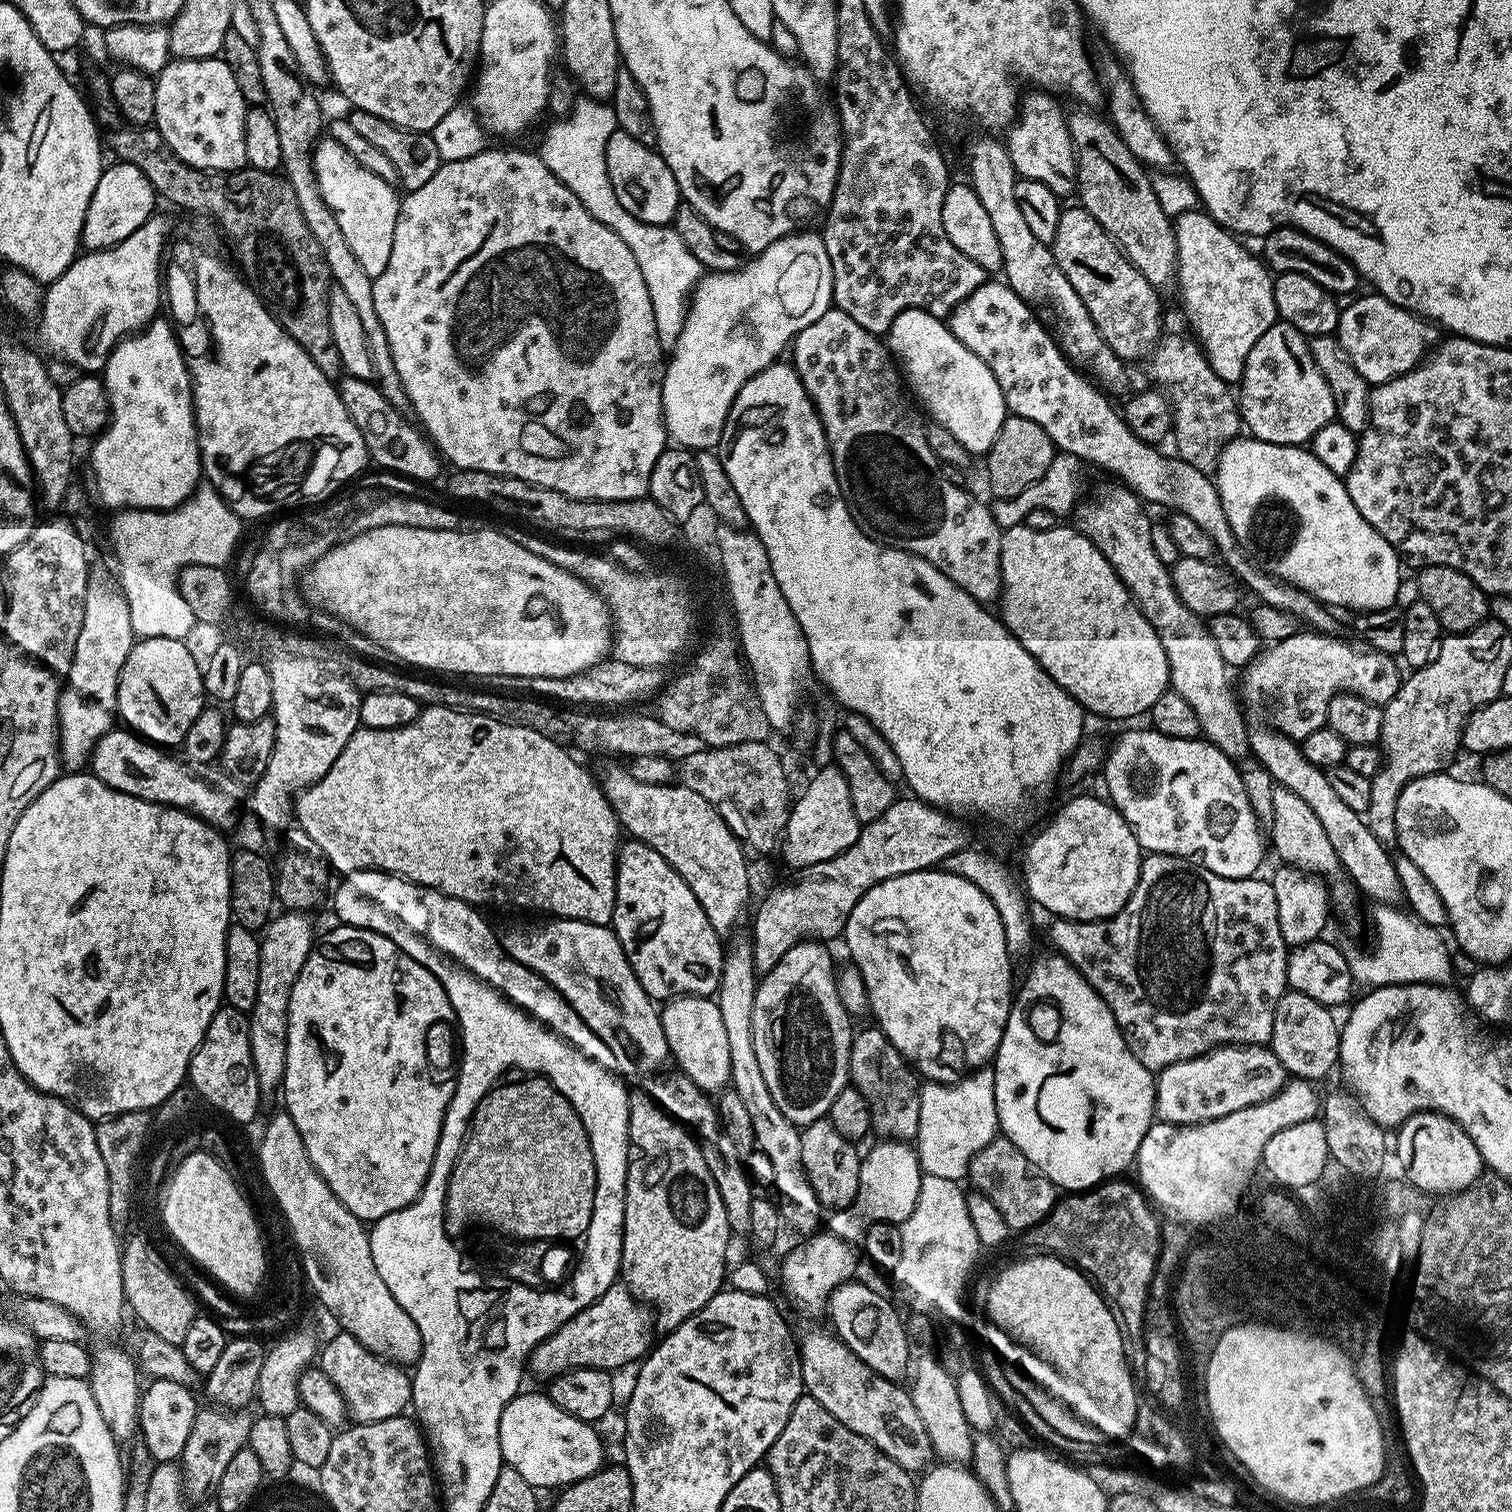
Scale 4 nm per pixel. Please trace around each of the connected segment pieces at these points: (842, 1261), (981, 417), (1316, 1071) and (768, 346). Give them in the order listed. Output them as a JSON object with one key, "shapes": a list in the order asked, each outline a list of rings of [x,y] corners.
{"shapes":[[[[817,1230],[811,1233],[811,1235],[809,1235],[807,1239],[805,1240],[808,1240],[808,1241],[806,1241],[805,1244],[798,1245],[797,1248],[794,1249],[793,1252],[790,1253],[789,1256],[785,1258],[784,1265],[782,1265],[780,1268],[780,1276],[782,1279],[784,1279],[784,1284],[786,1287],[788,1287],[789,1294],[792,1295],[794,1299],[796,1299],[796,1304],[798,1307],[801,1308],[802,1311],[823,1313],[825,1309],[827,1309],[828,1307],[828,1299],[830,1298],[830,1294],[833,1292],[833,1290],[836,1287],[838,1287],[838,1285],[845,1284],[848,1280],[853,1279],[853,1277],[857,1275],[856,1273],[856,1252],[858,1256],[858,1248],[857,1248],[857,1245],[855,1248],[855,1246],[852,1245],[850,1241],[843,1240],[843,1238],[840,1237],[838,1233],[823,1232],[823,1230]]],[[[921,308],[898,314],[890,329],[891,336],[890,351],[903,375],[907,379],[909,376],[920,387],[919,403],[926,412],[928,407],[927,415],[932,415],[935,423],[946,426],[946,430],[950,430],[968,452],[988,453],[990,446],[994,446],[994,438],[998,438],[998,430],[1006,415],[1002,390],[990,366],[986,366],[978,354],[962,346],[941,317],[931,316]]],[[[1299,990],[1285,991],[1274,1010],[1274,1030],[1270,1049],[1289,1077],[1317,1082],[1337,1067],[1340,1058],[1340,1030],[1327,1004],[1302,994]]],[[[797,230],[778,238],[766,250],[755,253],[749,262],[741,263],[732,272],[708,272],[701,276],[692,290],[688,310],[684,314],[682,334],[670,349],[664,366],[662,382],[662,410],[664,429],[673,445],[693,453],[707,452],[720,444],[726,418],[738,390],[754,374],[766,370],[785,355],[786,349],[810,322],[818,322],[822,314],[833,307],[832,287],[834,274],[830,254],[826,254],[826,242],[819,231]]]]}

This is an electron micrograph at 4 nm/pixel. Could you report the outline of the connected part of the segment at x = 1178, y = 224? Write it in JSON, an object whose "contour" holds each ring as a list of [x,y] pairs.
{"contour":[[[1203,210],[1182,213],[1175,217],[1174,225],[1177,240],[1174,284],[1180,287],[1184,316],[1189,326],[1196,331],[1195,339],[1202,345],[1204,356],[1210,362],[1214,374],[1218,374],[1218,378],[1230,386],[1239,385],[1246,358],[1250,350],[1254,350],[1254,342],[1258,342],[1258,338],[1262,338],[1262,334],[1266,334],[1266,330],[1270,330],[1270,326],[1278,320],[1272,289],[1273,273],[1259,255],[1251,256],[1233,233]]]}

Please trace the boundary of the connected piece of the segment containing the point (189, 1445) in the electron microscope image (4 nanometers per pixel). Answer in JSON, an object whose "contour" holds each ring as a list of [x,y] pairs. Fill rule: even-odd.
{"contour":[[[214,1406],[199,1409],[193,1428],[186,1438],[185,1449],[180,1459],[184,1480],[184,1492],[193,1503],[211,1501],[222,1480],[223,1472],[234,1455],[247,1447],[253,1415],[244,1410],[221,1409]],[[250,1414],[250,1415],[248,1415]]]}

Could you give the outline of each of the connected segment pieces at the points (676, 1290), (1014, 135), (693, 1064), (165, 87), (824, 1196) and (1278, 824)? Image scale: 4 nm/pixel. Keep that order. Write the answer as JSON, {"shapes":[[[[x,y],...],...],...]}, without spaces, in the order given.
{"shapes":[[[[629,1091],[628,1109],[628,1135],[631,1140],[631,1147],[628,1150],[628,1177],[626,1178],[626,1214],[624,1215],[624,1237],[622,1238],[622,1258],[620,1259],[619,1279],[632,1291],[632,1296],[641,1304],[648,1305],[654,1313],[654,1328],[657,1333],[667,1334],[673,1332],[682,1322],[686,1322],[710,1298],[717,1296],[726,1284],[726,1268],[724,1272],[724,1259],[728,1256],[728,1243],[734,1239],[734,1233],[730,1222],[726,1218],[726,1206],[722,1206],[722,1194],[718,1194],[718,1186],[714,1182],[714,1174],[710,1174],[710,1166],[704,1157],[704,1148],[692,1141],[693,1133],[679,1120],[668,1115],[647,1091]]],[[[1043,90],[1028,91],[1032,92],[1026,93],[1025,96],[1023,93],[1018,104],[1018,115],[1006,132],[1006,147],[1010,154],[1010,162],[1014,166],[1017,177],[1042,182],[1042,186],[1050,186],[1055,196],[1067,198],[1071,192],[1073,195],[1077,191],[1078,185],[1076,183],[1076,150],[1068,129],[1066,112],[1060,109],[1061,101],[1053,93]]],[[[676,996],[659,1009],[659,1014],[674,1064],[676,1060],[675,1067],[689,1076],[703,1092],[716,1094],[727,1089],[732,1078],[730,1038],[726,1038],[719,1003],[706,996]]],[[[222,58],[211,60],[177,60],[169,59],[168,65],[155,77],[154,90],[154,126],[162,134],[162,138],[186,162],[195,168],[204,168],[208,172],[235,172],[247,165],[246,134],[244,133],[244,115],[249,105],[242,98],[242,90],[238,90],[238,82],[234,82],[234,74],[230,66]]],[[[828,1118],[805,1124],[799,1129],[800,1167],[825,1209],[848,1209],[856,1200],[860,1185],[861,1153],[856,1153],[855,1146],[840,1132],[841,1129]]],[[[1279,786],[1272,789],[1272,809],[1274,818],[1270,825],[1270,848],[1281,856],[1285,865],[1293,868],[1300,868],[1304,872],[1311,872],[1312,875],[1321,878],[1328,876],[1340,876],[1342,869],[1338,862],[1338,854],[1334,854],[1334,846],[1330,846],[1330,838],[1326,838],[1326,830],[1318,823],[1314,810],[1298,798],[1290,790]]]]}

